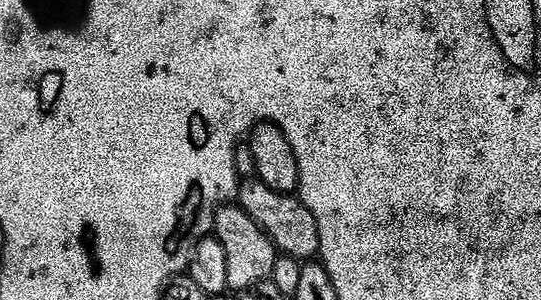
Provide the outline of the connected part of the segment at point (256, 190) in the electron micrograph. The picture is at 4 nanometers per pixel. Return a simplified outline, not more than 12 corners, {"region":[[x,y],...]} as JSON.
{"region":[[245,180],[238,205],[283,256],[319,254],[299,196]]}

